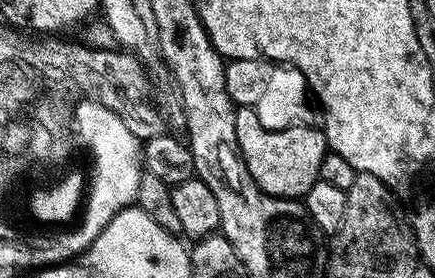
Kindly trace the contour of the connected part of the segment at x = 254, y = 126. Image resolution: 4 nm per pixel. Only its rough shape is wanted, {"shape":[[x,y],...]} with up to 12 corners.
{"shape":[[235,110],[249,175],[274,197],[303,199],[329,152],[322,128],[267,129]]}

